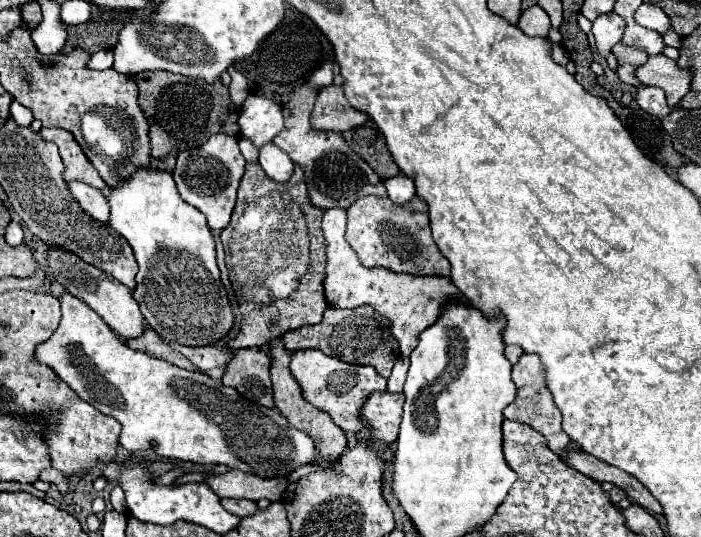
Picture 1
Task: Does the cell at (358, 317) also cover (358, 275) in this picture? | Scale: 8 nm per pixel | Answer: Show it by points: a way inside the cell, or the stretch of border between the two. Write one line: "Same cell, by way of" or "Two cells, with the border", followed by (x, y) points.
Two cells, with the border (329, 306), (339, 309), (352, 309), (358, 306), (370, 305), (376, 312), (389, 318), (392, 323), (392, 334), (400, 347), (401, 357)

